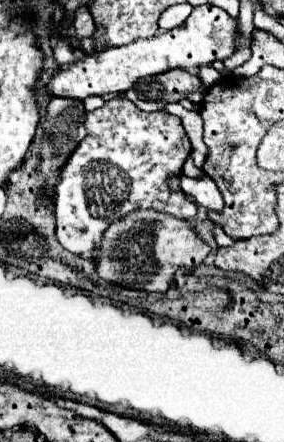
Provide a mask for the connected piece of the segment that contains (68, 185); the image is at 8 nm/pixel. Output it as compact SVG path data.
M119 96L109 100L103 108L87 112L85 118L85 128L87 128L87 138L79 144L79 148L71 154L67 166L61 172L61 182L55 188L57 198L55 198L55 220L57 220L57 240L59 244L69 250L71 254L79 254L85 258L93 258L95 244L99 244L105 228L109 222L119 220L127 212L135 208L153 208L161 212L169 212L173 216L191 220L197 212L195 202L183 194L183 192L173 192L169 188L169 178L179 176L181 168L191 154L191 142L181 126L181 120L177 116L171 116L167 112L143 112L139 110L133 102L127 98Z

